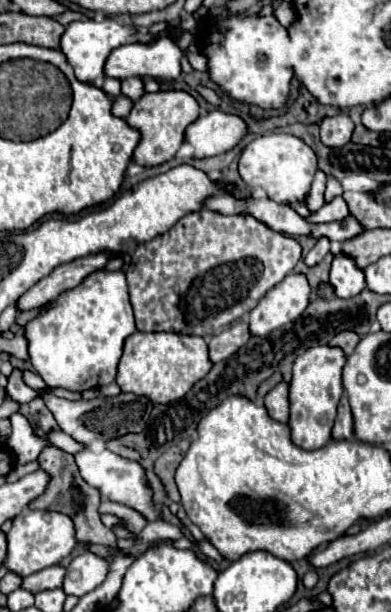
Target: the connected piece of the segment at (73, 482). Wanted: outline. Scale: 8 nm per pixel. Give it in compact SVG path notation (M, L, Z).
M45 444L39 458L39 468L45 470L49 474L49 482L43 494L39 494L35 500L31 500L27 504L29 510L53 510L53 512L61 512L65 516L71 518L71 522L75 524L75 532L77 538L83 542L91 542L91 544L101 544L105 548L117 550L117 536L113 530L109 530L107 526L103 526L101 518L99 518L99 504L101 504L101 492L93 486L89 486L81 474L79 468L75 464L75 456L69 452L63 452L61 448L53 446L53 444Z

